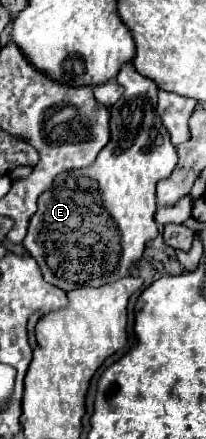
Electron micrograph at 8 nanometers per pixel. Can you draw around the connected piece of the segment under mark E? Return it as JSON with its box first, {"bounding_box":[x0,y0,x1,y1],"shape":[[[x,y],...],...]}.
{"bounding_box":[22,62,178,290],"shape":[[[132,62],[120,68],[116,80],[124,88],[124,94],[122,100],[110,108],[110,142],[100,150],[98,158],[88,168],[62,172],[54,178],[52,190],[46,190],[38,198],[38,210],[30,218],[28,234],[22,240],[22,246],[38,262],[44,280],[62,290],[70,290],[82,284],[108,284],[132,272],[134,264],[142,258],[146,242],[158,236],[154,222],[156,184],[168,178],[178,162],[176,148],[172,148],[170,136],[160,124],[156,112],[158,86],[134,72]]]}

